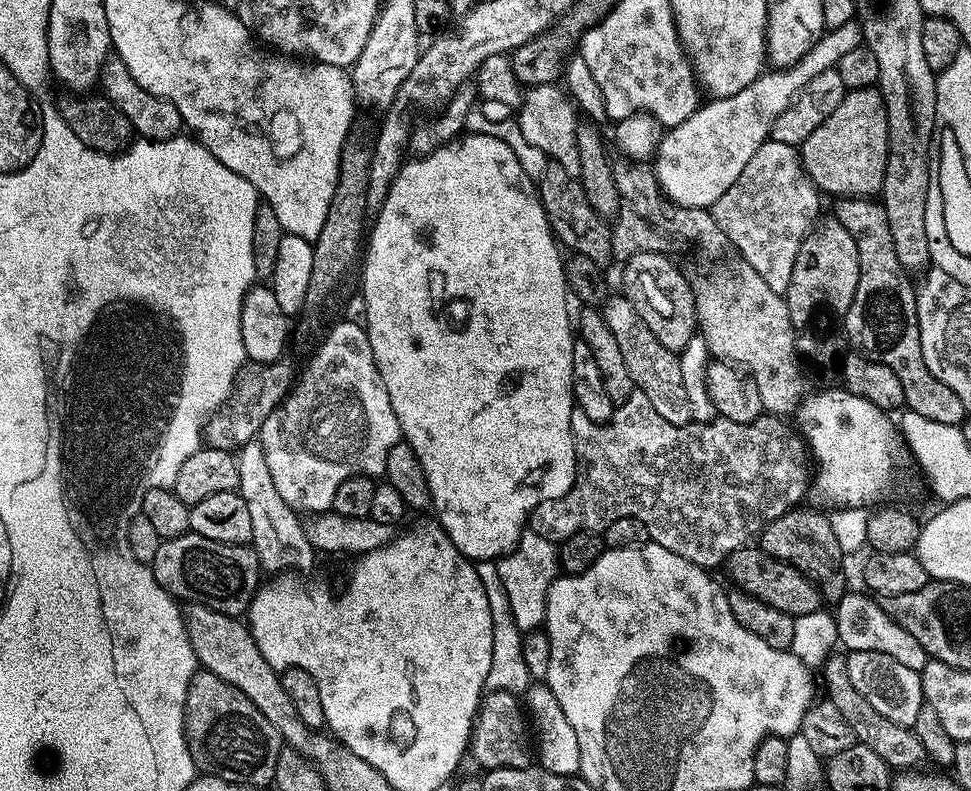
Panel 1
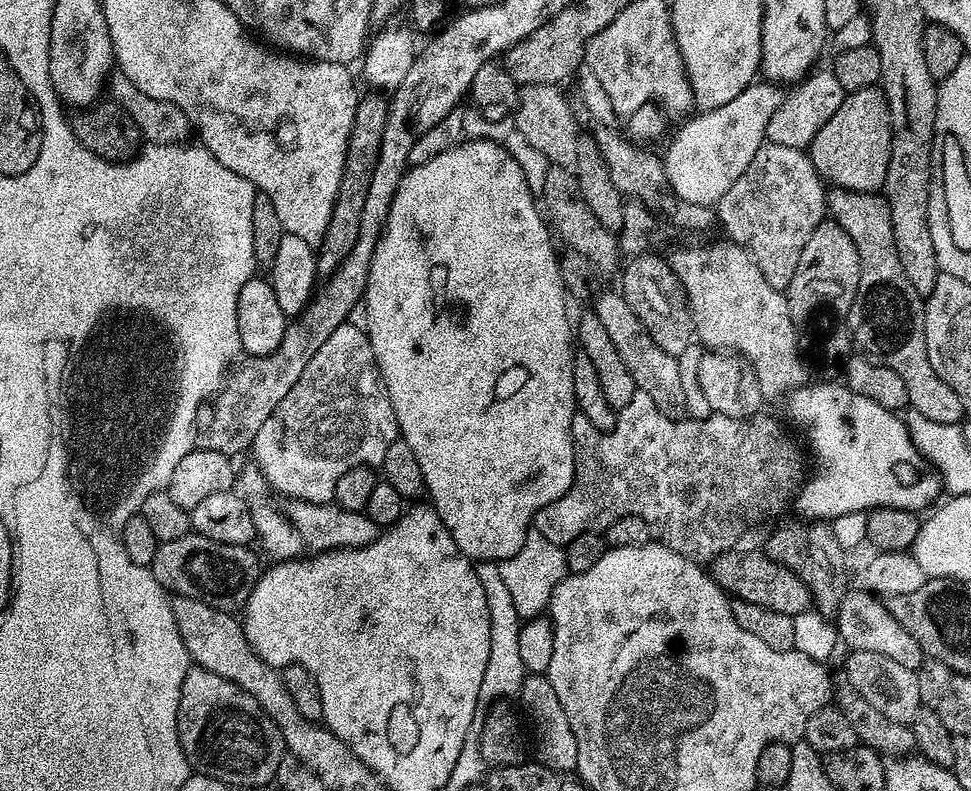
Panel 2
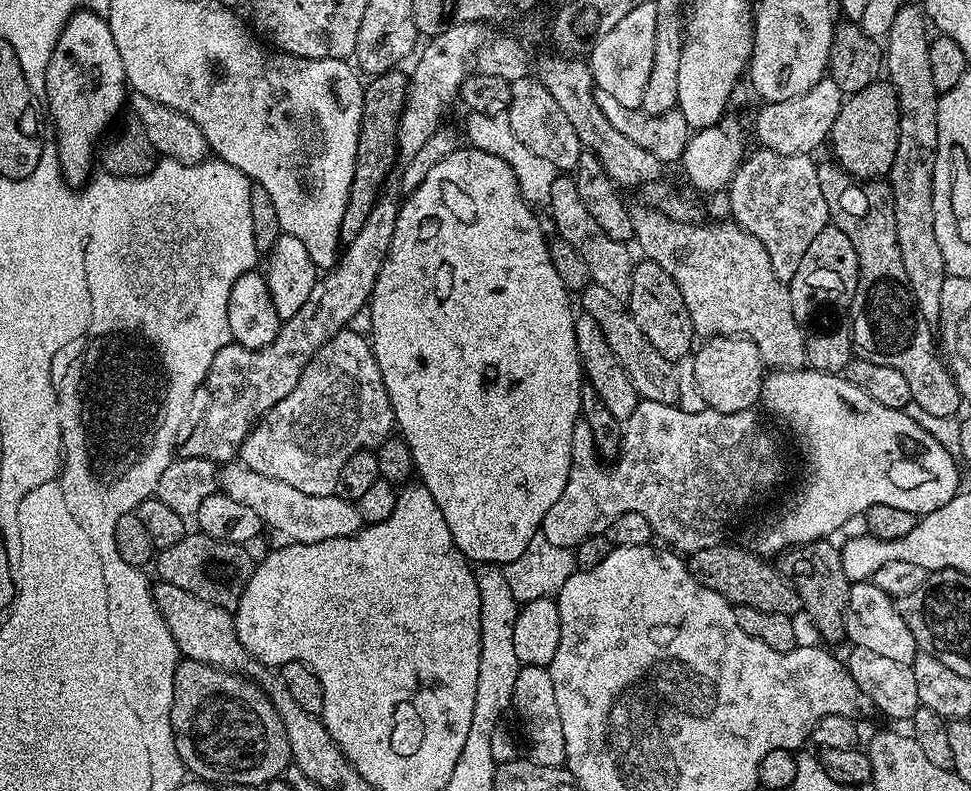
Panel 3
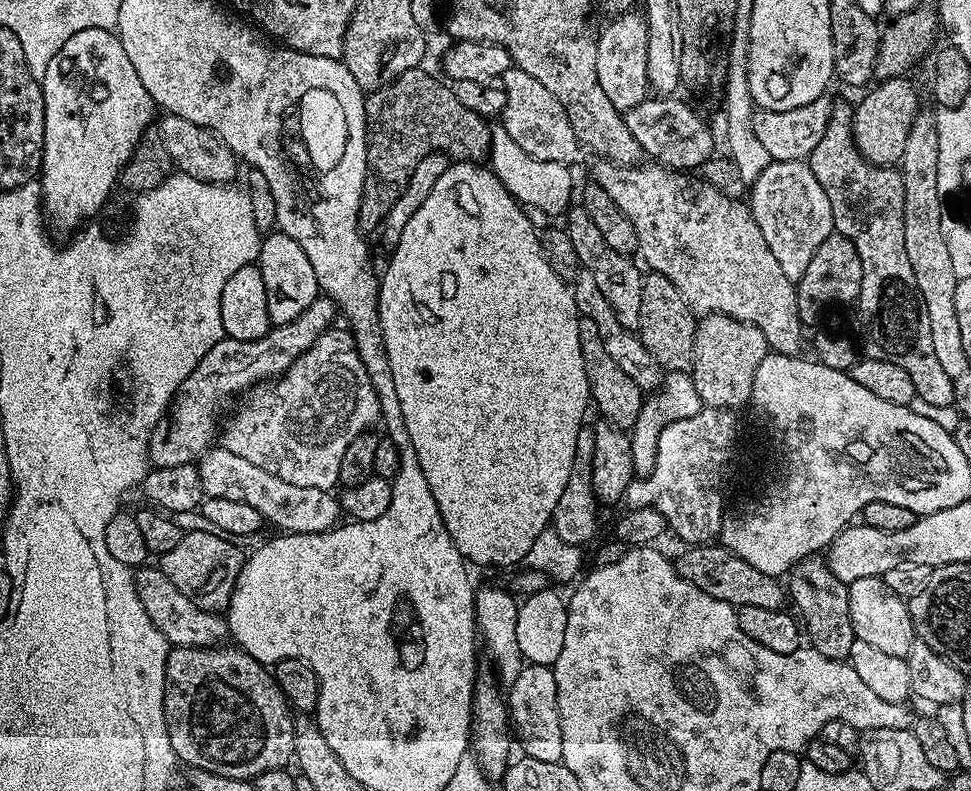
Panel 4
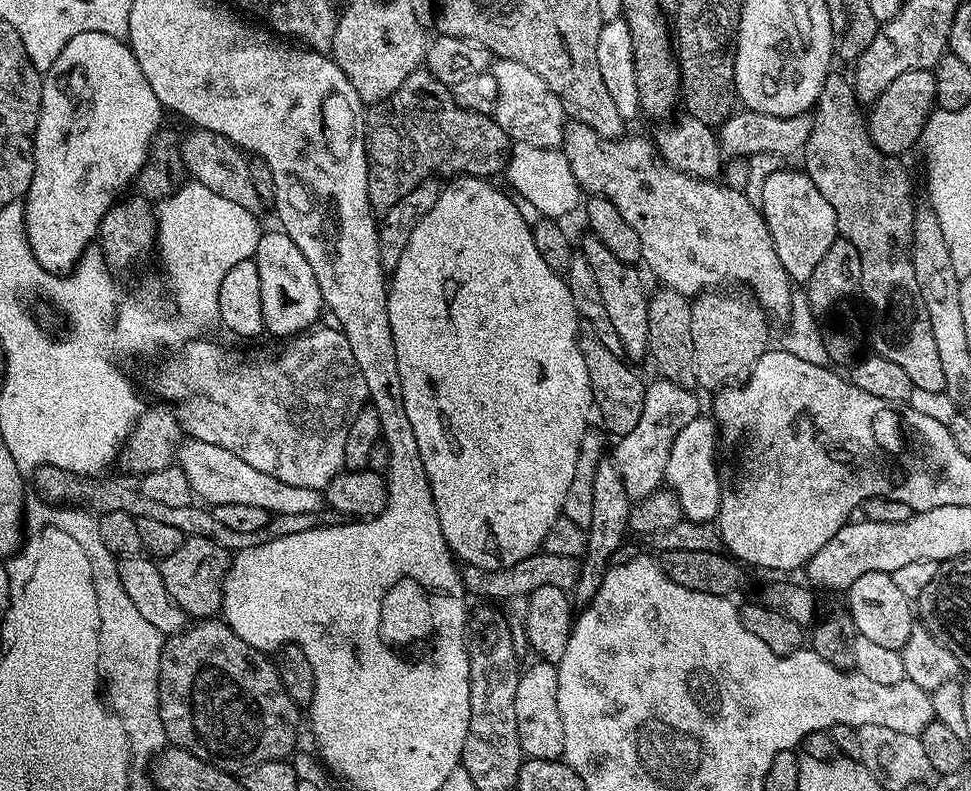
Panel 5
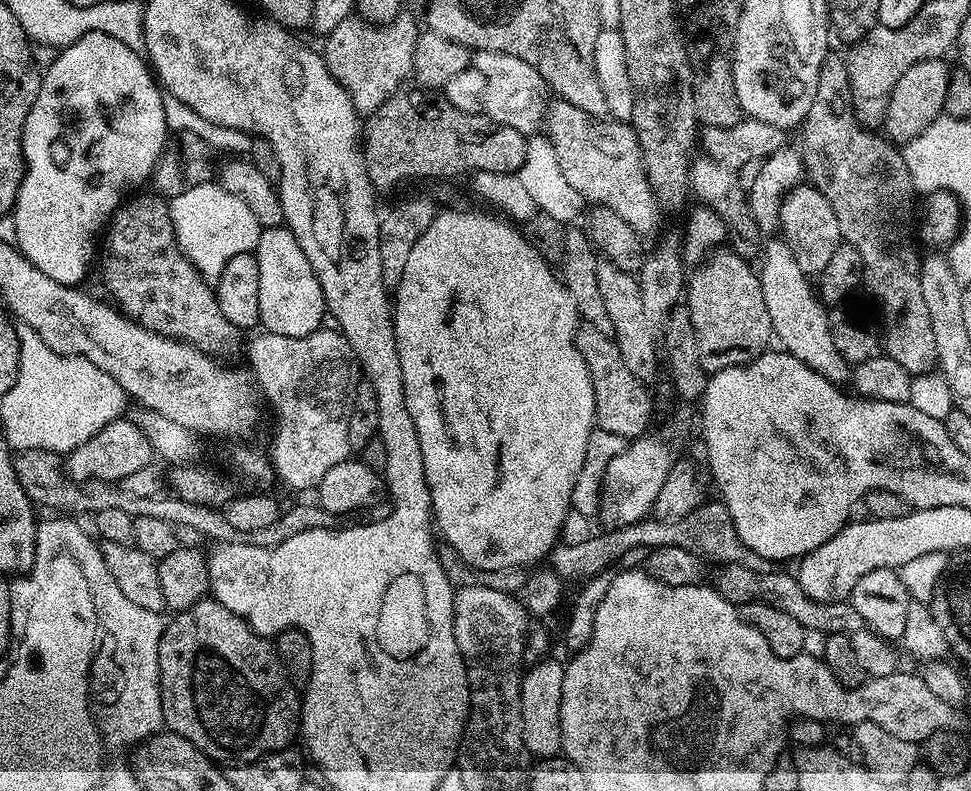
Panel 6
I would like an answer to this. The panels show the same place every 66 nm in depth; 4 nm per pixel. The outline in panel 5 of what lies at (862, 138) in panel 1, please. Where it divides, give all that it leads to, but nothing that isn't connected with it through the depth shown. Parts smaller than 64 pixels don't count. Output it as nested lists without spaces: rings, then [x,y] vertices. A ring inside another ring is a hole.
[[[919,68],[909,70],[906,74],[898,74],[886,90],[872,103],[867,113],[868,133],[887,156],[903,157],[903,152],[917,147],[917,140],[921,133],[921,121],[924,118],[930,103],[936,102],[936,91],[934,90],[934,75],[929,69]]]

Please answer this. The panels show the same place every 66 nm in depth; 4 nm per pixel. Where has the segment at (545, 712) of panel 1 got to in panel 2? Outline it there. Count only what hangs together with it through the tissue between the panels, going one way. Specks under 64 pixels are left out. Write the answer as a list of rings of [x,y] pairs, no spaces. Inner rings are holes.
[[[544,616],[525,621],[518,634],[518,650],[525,671],[530,673],[525,675],[522,682],[518,704],[521,704],[519,707],[530,725],[531,735],[532,732],[536,735],[535,759],[556,772],[571,773],[578,762],[578,744],[574,742],[574,730],[570,730],[566,710],[562,710],[562,702],[558,702],[558,694],[554,694],[554,686],[550,686],[547,675],[544,675],[547,673],[551,655],[554,652],[551,621]],[[532,673],[540,674],[540,676],[532,676]],[[530,723],[532,723],[532,728]]]

